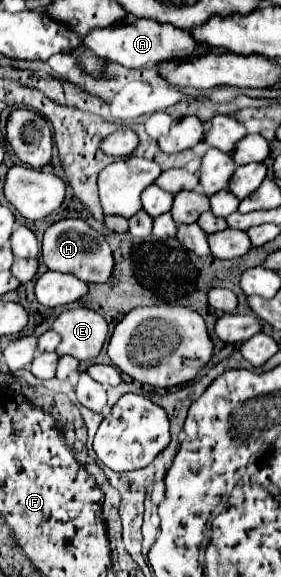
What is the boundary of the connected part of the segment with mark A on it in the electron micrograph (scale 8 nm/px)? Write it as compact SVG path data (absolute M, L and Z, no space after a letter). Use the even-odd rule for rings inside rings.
M136 20L132 24L116 24L106 28L90 30L84 38L84 48L92 50L96 56L122 64L126 68L142 68L142 66L156 66L166 60L184 60L198 54L208 52L206 46L198 46L188 30L174 28L170 24L158 24L154 20Z

